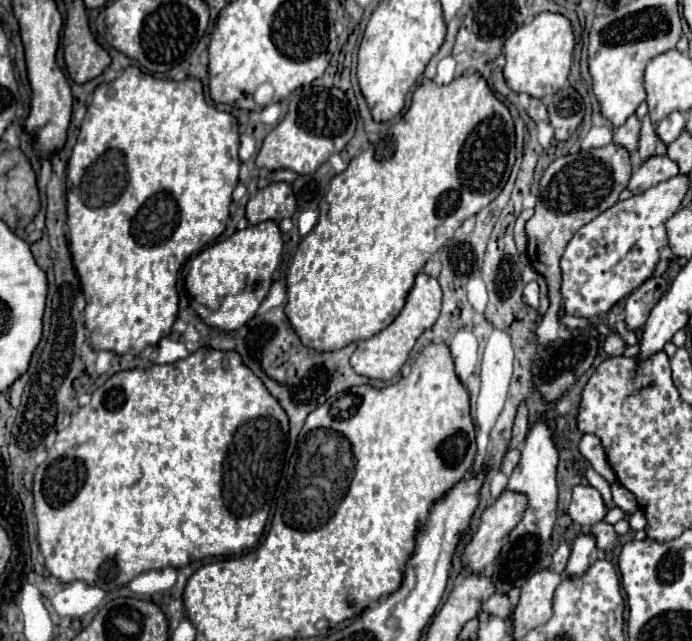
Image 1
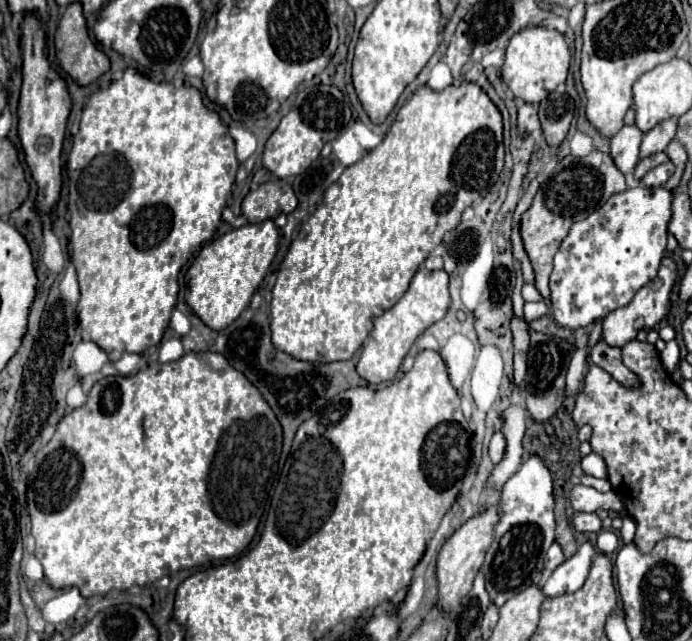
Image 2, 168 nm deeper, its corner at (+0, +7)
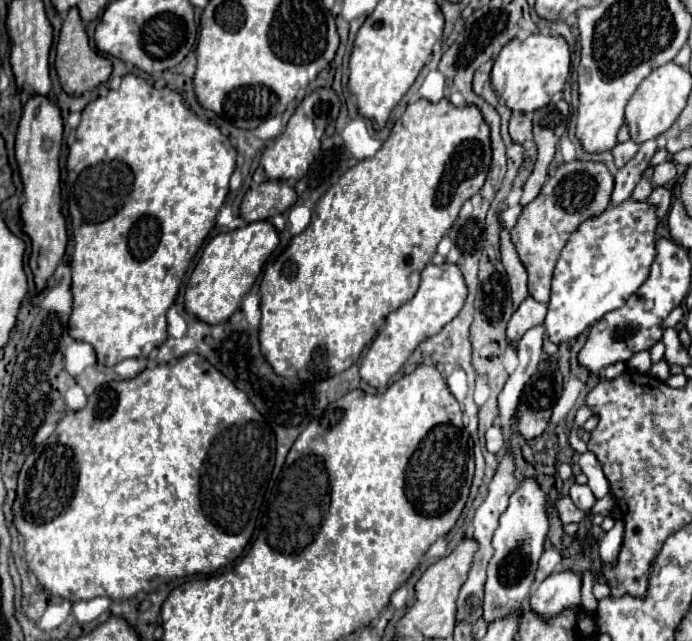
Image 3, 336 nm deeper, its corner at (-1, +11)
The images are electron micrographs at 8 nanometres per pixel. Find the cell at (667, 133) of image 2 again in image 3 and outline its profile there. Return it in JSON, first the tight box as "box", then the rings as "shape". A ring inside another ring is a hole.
{"box":[611,139,657,205],"shape":[[[657,139],[641,143],[637,155],[625,167],[621,167],[617,171],[617,175],[615,175],[615,189],[613,189],[613,195],[611,195],[611,203],[613,205],[617,205],[617,203],[621,203],[621,201],[631,197],[637,181],[641,179],[643,171],[647,169],[647,165],[649,165],[649,161],[651,161],[655,151],[657,151]]]}

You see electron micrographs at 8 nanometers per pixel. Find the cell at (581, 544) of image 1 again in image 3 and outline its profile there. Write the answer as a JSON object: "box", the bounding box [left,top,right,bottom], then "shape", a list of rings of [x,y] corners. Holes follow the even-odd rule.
{"box":[531,571,581,619],"shape":[[[559,571],[549,575],[531,593],[531,609],[549,619],[565,607],[577,607],[581,603],[581,577],[573,571]]]}

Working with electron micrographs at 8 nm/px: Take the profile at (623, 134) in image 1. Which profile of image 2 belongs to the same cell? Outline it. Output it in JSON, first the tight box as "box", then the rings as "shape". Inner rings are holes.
{"box":[610,125,642,175],"shape":[[[624,125],[610,139],[610,157],[614,159],[616,167],[624,175],[630,175],[638,163],[640,141],[642,141],[642,133],[640,133],[640,129],[636,129],[636,125],[630,125],[630,127]]]}

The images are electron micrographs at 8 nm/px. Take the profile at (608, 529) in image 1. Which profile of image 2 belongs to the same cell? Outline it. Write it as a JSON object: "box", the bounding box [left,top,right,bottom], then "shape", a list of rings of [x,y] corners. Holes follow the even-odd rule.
{"box":[572,513,602,533],"shape":[[[574,513],[572,517],[574,529],[582,533],[598,533],[602,531],[602,521],[596,513]]]}

